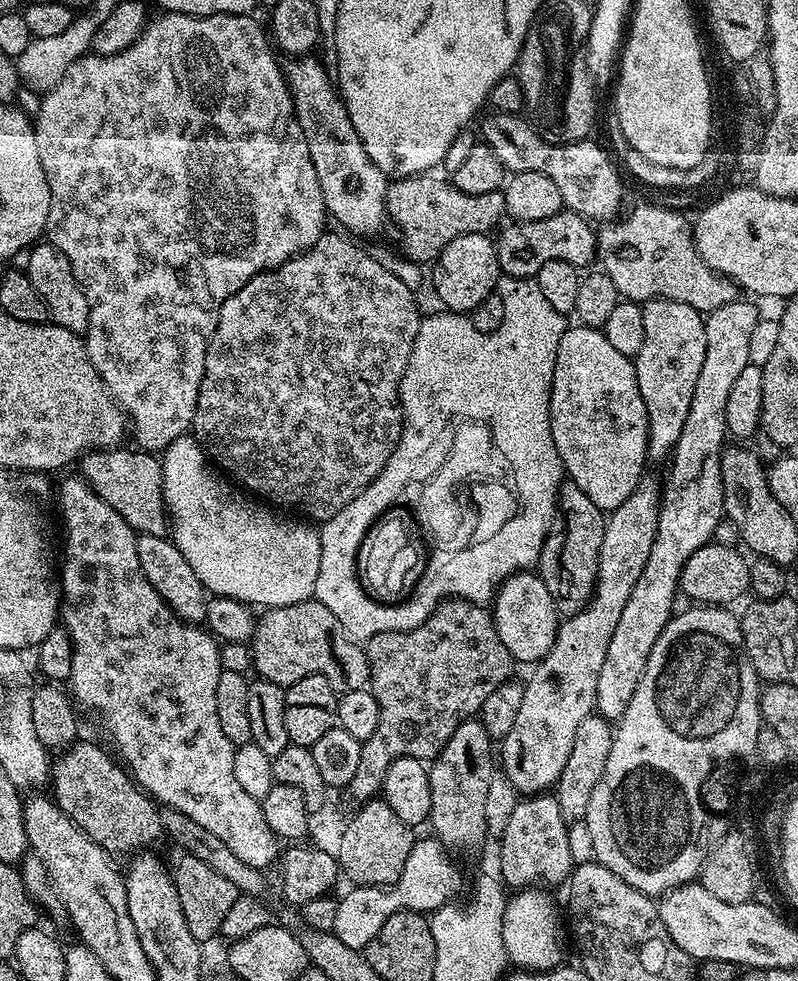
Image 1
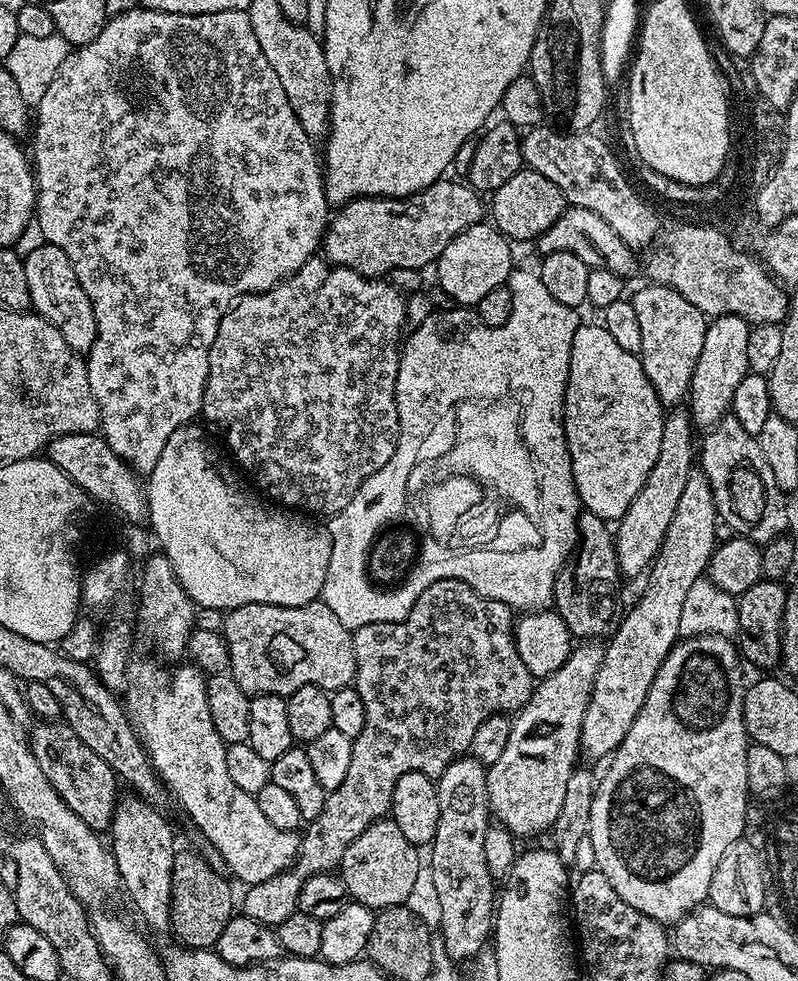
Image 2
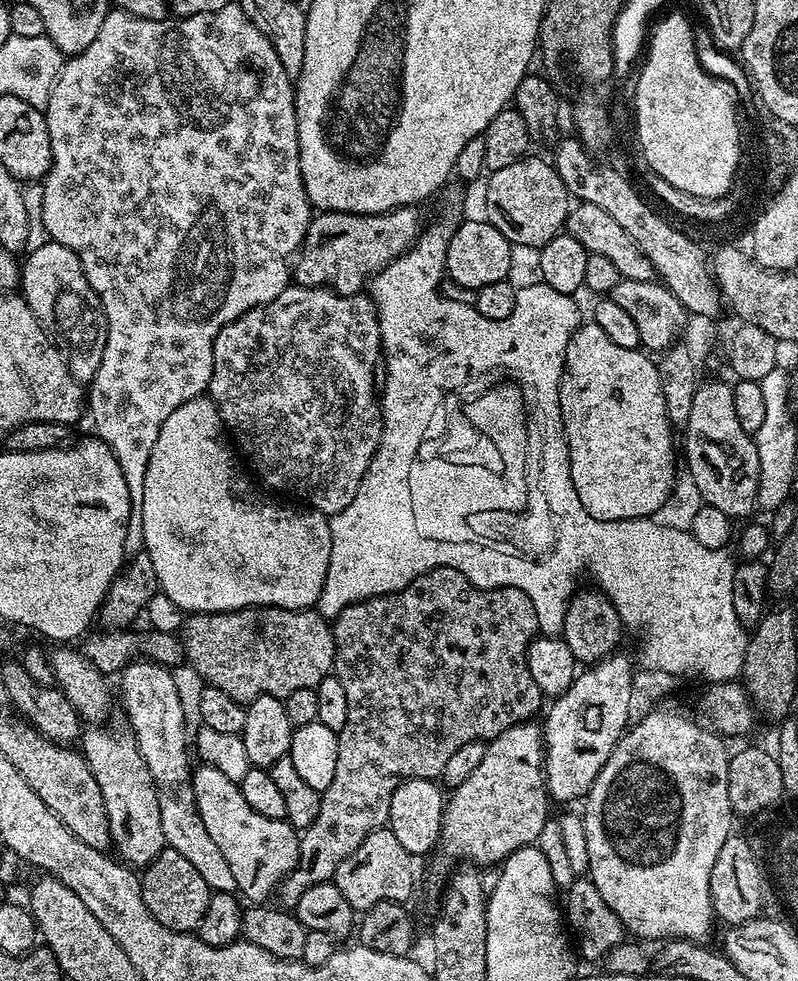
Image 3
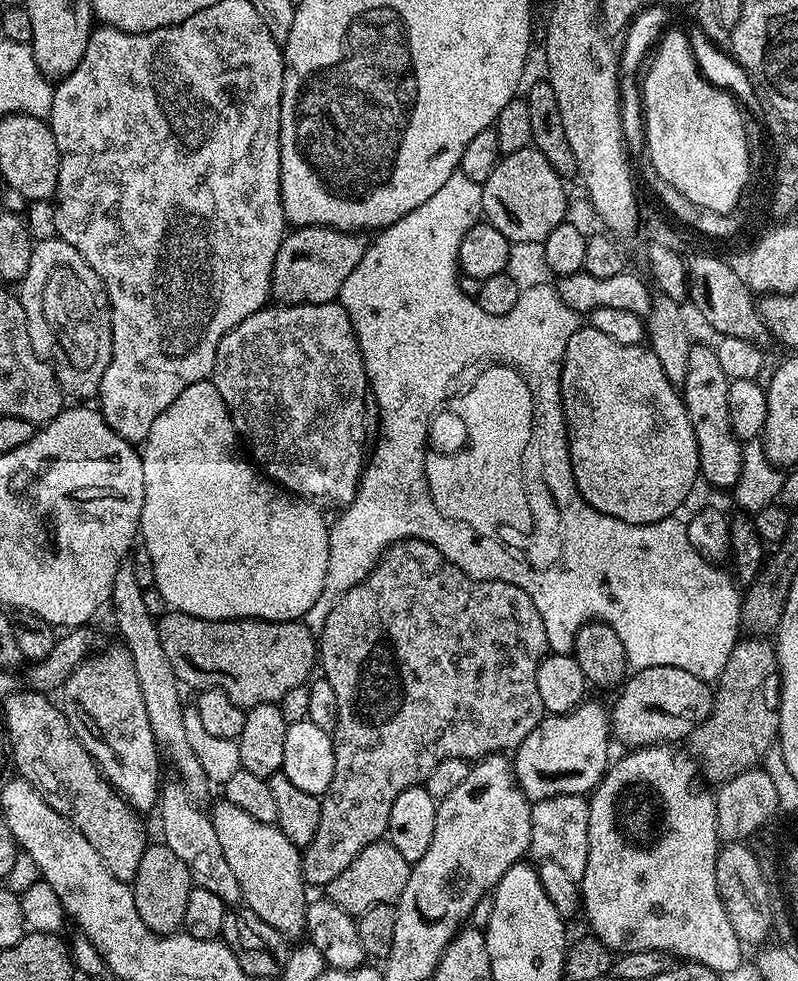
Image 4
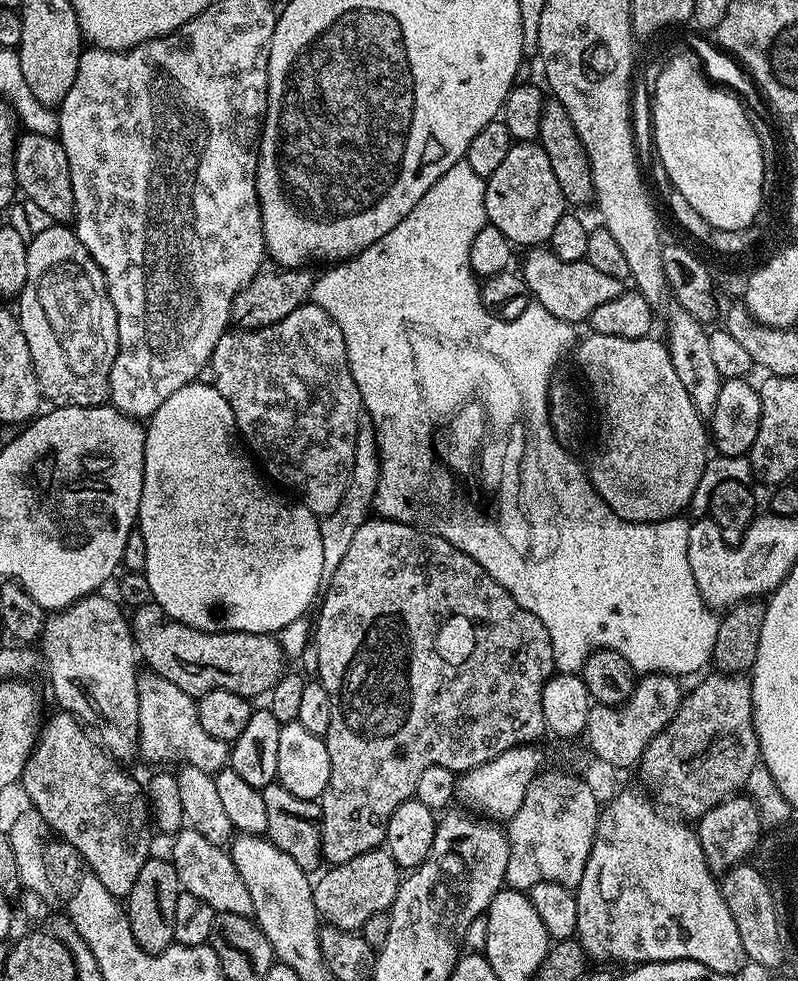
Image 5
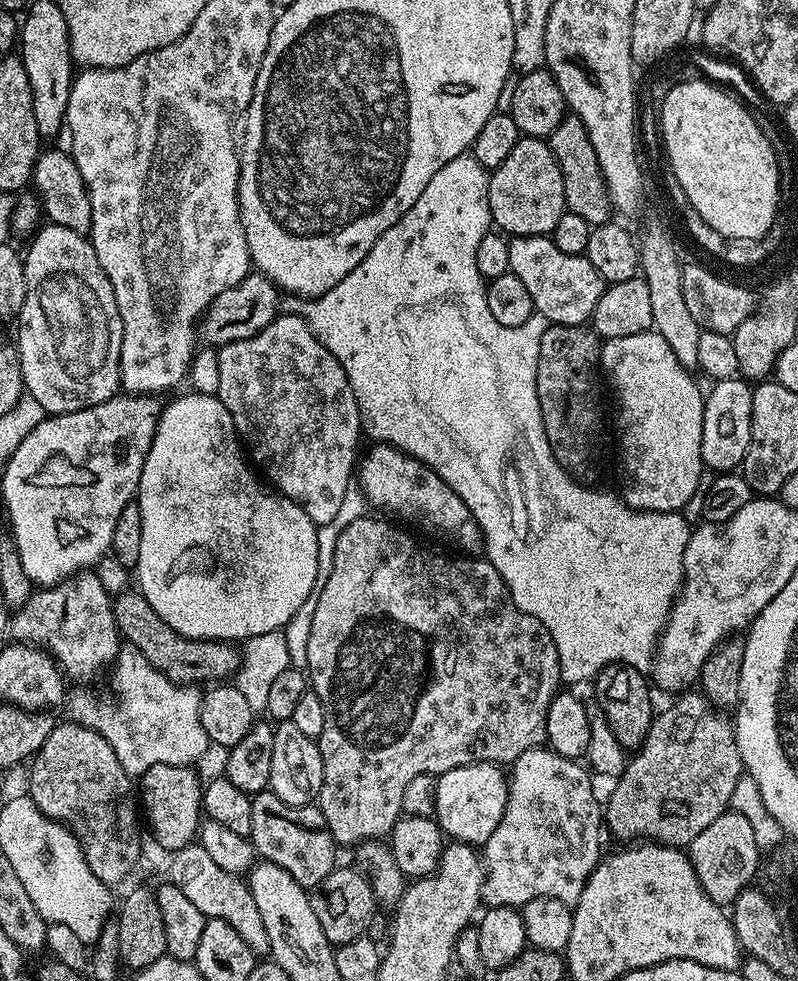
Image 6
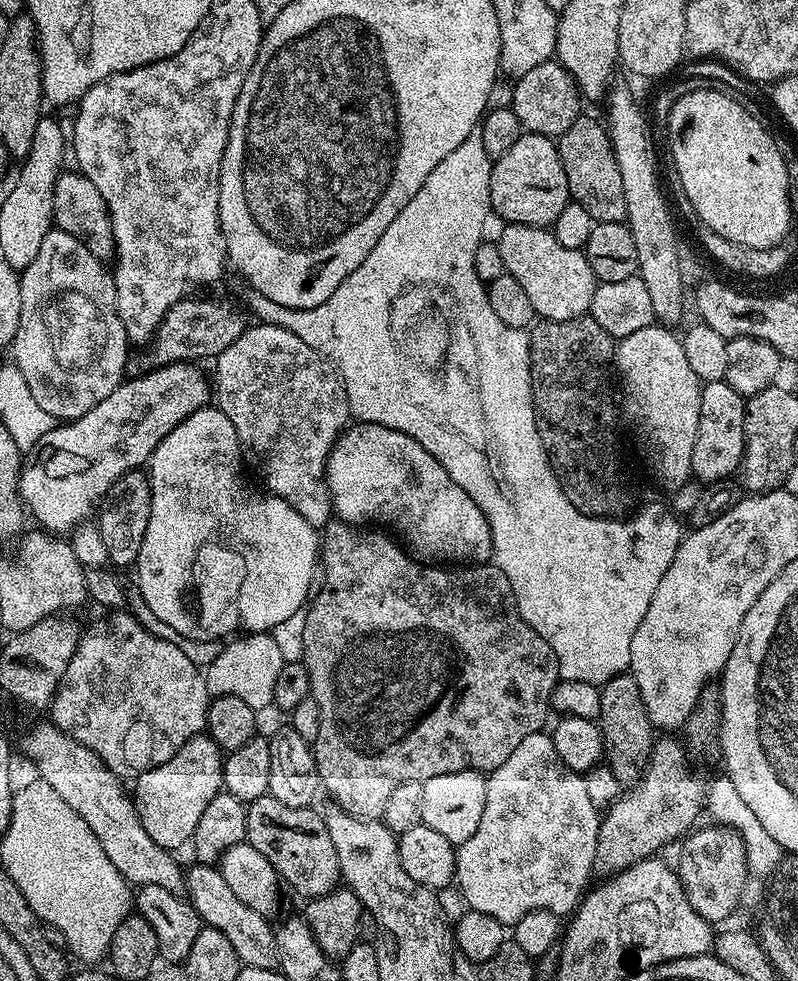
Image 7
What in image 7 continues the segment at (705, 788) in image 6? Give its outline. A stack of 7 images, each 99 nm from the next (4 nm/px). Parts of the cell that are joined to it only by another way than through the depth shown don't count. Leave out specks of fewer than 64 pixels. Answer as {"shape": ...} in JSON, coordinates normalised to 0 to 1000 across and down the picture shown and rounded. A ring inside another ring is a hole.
{"shape":[[[823,753],[805,793],[778,806],[782,808],[763,822],[762,829],[753,831],[749,858],[744,862],[743,894],[772,893],[799,879],[821,874],[826,864],[856,857],[873,843],[872,835],[882,820],[882,795],[867,784],[870,779],[861,761],[847,754]]]}

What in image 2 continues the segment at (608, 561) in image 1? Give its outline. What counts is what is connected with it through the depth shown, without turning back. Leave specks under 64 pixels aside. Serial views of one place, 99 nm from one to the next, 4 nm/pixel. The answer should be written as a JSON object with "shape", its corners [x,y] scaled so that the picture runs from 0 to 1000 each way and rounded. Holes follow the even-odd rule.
{"shape":[[[842,414],[836,417],[832,433],[830,434],[830,455],[825,459],[825,467],[820,470],[820,476],[799,499],[794,512],[789,512],[789,520],[771,535],[769,556],[772,559],[772,578],[778,584],[787,587],[797,587],[808,582],[816,576],[817,571],[825,565],[830,552],[835,548],[835,540],[840,536],[840,528],[845,528],[845,520],[850,517],[850,508],[855,508],[855,499],[860,497],[863,485],[870,481],[870,433],[863,417],[857,414]],[[727,654],[699,683],[680,690],[668,700],[667,709],[645,727],[634,762],[624,775],[610,780],[607,806],[615,831],[630,840],[643,853],[669,848],[685,849],[699,834],[709,797],[718,787],[719,765],[726,753],[726,740],[732,720],[742,703],[742,693],[757,670],[758,657]]]}

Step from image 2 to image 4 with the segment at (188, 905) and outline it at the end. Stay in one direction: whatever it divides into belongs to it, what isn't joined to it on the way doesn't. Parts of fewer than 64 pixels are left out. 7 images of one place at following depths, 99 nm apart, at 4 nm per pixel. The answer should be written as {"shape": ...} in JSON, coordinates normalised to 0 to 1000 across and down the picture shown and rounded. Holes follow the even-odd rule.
{"shape":[[[204,858],[187,859],[163,904],[168,911],[168,924],[173,924],[173,936],[183,940],[188,949],[197,950],[199,954],[214,954],[229,947],[233,917],[238,915],[238,907],[243,902],[233,879],[228,879],[218,866],[213,866]]]}

